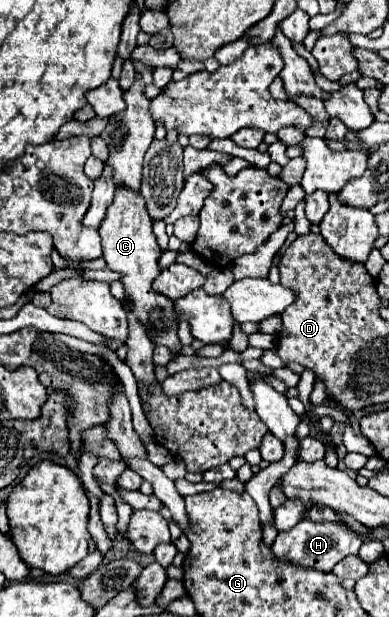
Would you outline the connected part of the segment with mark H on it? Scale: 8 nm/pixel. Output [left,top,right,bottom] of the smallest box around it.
[272,519,362,571]

